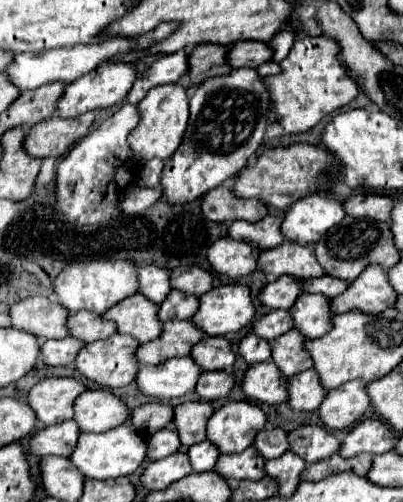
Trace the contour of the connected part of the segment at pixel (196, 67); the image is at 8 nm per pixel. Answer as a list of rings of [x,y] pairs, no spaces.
[[[219,43],[197,45],[189,55],[191,81],[199,85],[201,79],[207,79],[211,75],[223,75],[231,71],[227,55],[229,55],[229,45],[219,45]]]

